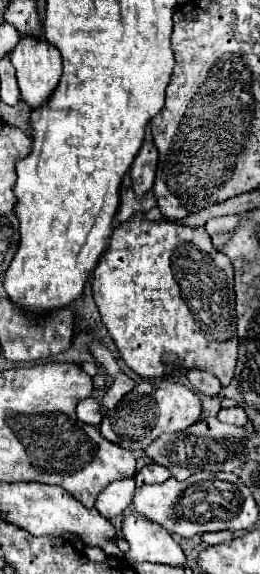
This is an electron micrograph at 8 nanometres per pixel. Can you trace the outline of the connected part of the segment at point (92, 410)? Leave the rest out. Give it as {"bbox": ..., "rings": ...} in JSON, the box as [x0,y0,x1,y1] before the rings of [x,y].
{"bbox":[76,398,102,426],"rings":[[[86,398],[82,400],[78,406],[76,406],[76,414],[82,422],[86,424],[92,424],[92,426],[98,426],[102,422],[102,406],[98,400],[94,398]]]}

